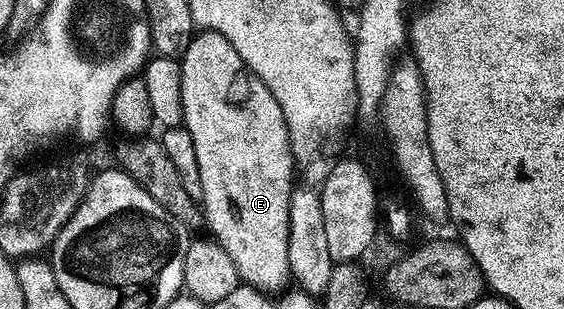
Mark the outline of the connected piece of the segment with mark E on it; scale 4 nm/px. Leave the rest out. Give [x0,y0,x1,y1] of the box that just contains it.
[180,30,296,293]

